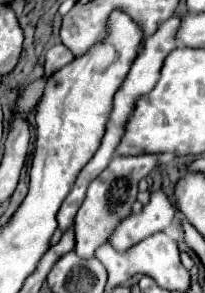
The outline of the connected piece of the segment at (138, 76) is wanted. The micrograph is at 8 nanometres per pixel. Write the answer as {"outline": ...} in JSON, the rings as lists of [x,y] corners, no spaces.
{"outline":[[[169,18],[169,20],[161,22],[161,26],[155,30],[155,34],[151,34],[151,36],[143,42],[141,54],[135,58],[135,62],[133,62],[133,66],[131,66],[131,70],[129,70],[127,80],[123,82],[123,86],[121,86],[121,88],[117,90],[117,94],[115,94],[113,112],[111,112],[111,118],[109,118],[109,122],[107,122],[107,130],[105,130],[105,136],[103,136],[103,140],[101,140],[99,150],[95,152],[95,156],[91,158],[91,162],[79,172],[79,176],[77,176],[77,180],[75,180],[69,196],[65,198],[65,202],[61,204],[61,208],[59,208],[59,212],[57,212],[57,222],[59,222],[61,232],[67,232],[67,230],[73,226],[73,218],[75,218],[75,214],[77,214],[77,210],[79,210],[83,198],[85,198],[85,190],[87,190],[89,182],[91,182],[93,178],[97,178],[97,176],[107,168],[107,164],[109,164],[109,160],[111,160],[111,156],[113,156],[115,146],[119,144],[119,140],[121,140],[121,136],[123,136],[123,126],[125,126],[125,122],[127,122],[127,118],[129,118],[129,114],[131,114],[131,110],[133,110],[135,100],[137,100],[139,96],[147,94],[147,92],[155,86],[165,56],[167,56],[173,48],[177,48],[177,40],[175,40],[177,28],[179,28],[179,18]]]}

